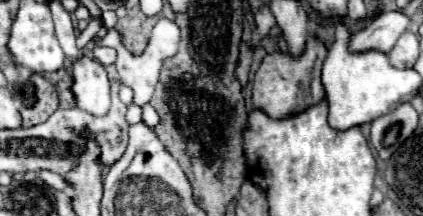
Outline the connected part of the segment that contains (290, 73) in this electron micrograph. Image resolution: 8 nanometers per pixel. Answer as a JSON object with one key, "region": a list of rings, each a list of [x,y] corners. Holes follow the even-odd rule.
{"region":[[[310,38],[302,56],[294,58],[290,54],[268,54],[260,64],[254,86],[252,86],[252,104],[256,110],[262,110],[266,116],[278,120],[304,112],[306,108],[318,104],[324,98],[324,88],[320,84],[320,68],[328,50],[318,38]],[[314,80],[314,86],[310,82]]]}

